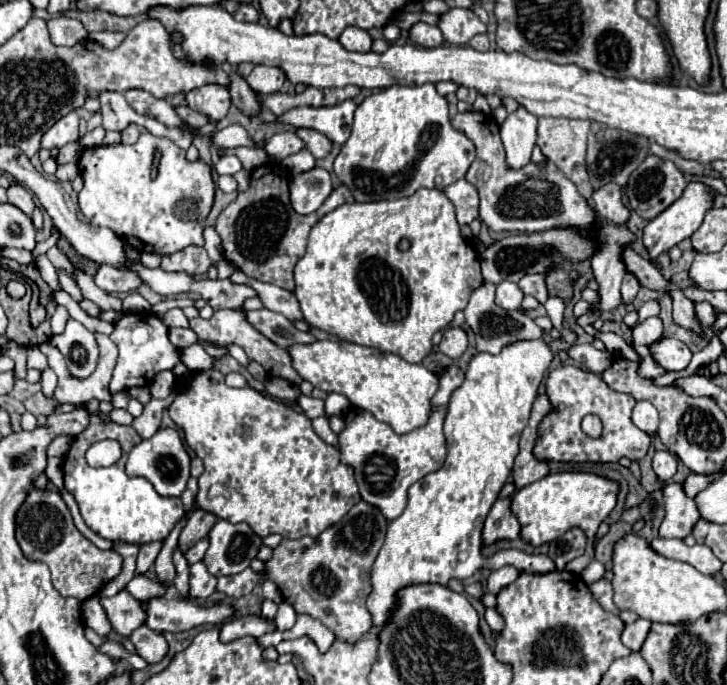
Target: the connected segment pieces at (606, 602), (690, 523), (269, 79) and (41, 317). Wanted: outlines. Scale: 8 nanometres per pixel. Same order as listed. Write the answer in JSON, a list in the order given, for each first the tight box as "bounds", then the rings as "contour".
[{"bounds":[589,578,619,614],"contour":[[[601,578],[599,582],[591,584],[589,590],[593,592],[593,596],[597,598],[597,602],[599,602],[607,612],[611,612],[611,614],[619,614],[619,608],[617,608],[615,602],[613,602],[613,588],[611,588],[611,584],[609,584],[607,580]]]},{"bounds":[659,484,701,540],"contour":[[[667,484],[663,488],[663,500],[665,500],[665,520],[659,528],[659,536],[681,540],[691,536],[695,522],[701,518],[693,498],[685,496],[681,484]]]},{"bounds":[247,66,285,94],"contour":[[[255,66],[253,72],[247,76],[247,84],[255,94],[273,94],[285,82],[285,74],[273,66]]]},{"bounds":[29,283,46,327],"contour":[[[31,283],[32,299],[29,304],[30,322],[33,327],[38,327],[46,318],[46,310],[39,302],[39,288]]]}]

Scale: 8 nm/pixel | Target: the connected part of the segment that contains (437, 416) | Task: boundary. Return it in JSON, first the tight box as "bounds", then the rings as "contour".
{"bounds":[339,366,465,520],"contour":[[[449,366],[443,378],[439,380],[437,394],[431,400],[429,422],[407,434],[395,434],[389,424],[379,422],[371,412],[365,412],[359,408],[351,408],[345,414],[347,426],[339,434],[341,462],[355,468],[355,480],[359,484],[361,498],[367,504],[377,506],[387,520],[395,520],[405,510],[407,490],[411,484],[415,484],[419,478],[443,466],[445,454],[447,454],[445,436],[443,436],[445,410],[453,390],[457,390],[463,384],[463,378],[465,374],[457,366]]]}

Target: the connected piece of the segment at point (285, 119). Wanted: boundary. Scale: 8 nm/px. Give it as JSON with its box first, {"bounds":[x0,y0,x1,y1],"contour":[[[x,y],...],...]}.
{"bounds":[277,100,357,144],"contour":[[[345,100],[335,106],[325,108],[311,108],[311,106],[299,106],[283,112],[277,116],[277,122],[293,128],[313,128],[321,134],[325,134],[331,142],[343,144],[347,142],[351,134],[351,122],[353,112],[357,104],[353,100]]]}

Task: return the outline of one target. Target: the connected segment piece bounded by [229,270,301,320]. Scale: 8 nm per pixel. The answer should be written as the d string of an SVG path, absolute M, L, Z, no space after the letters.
M235 270L229 278L235 284L251 286L257 292L257 296L261 298L261 302L263 302L265 308L269 308L273 312L281 312L289 320L301 320L301 310L298 306L299 302L293 292L283 290L283 288L279 288L275 284L265 284L265 282L255 280L255 278L249 278L241 270Z

